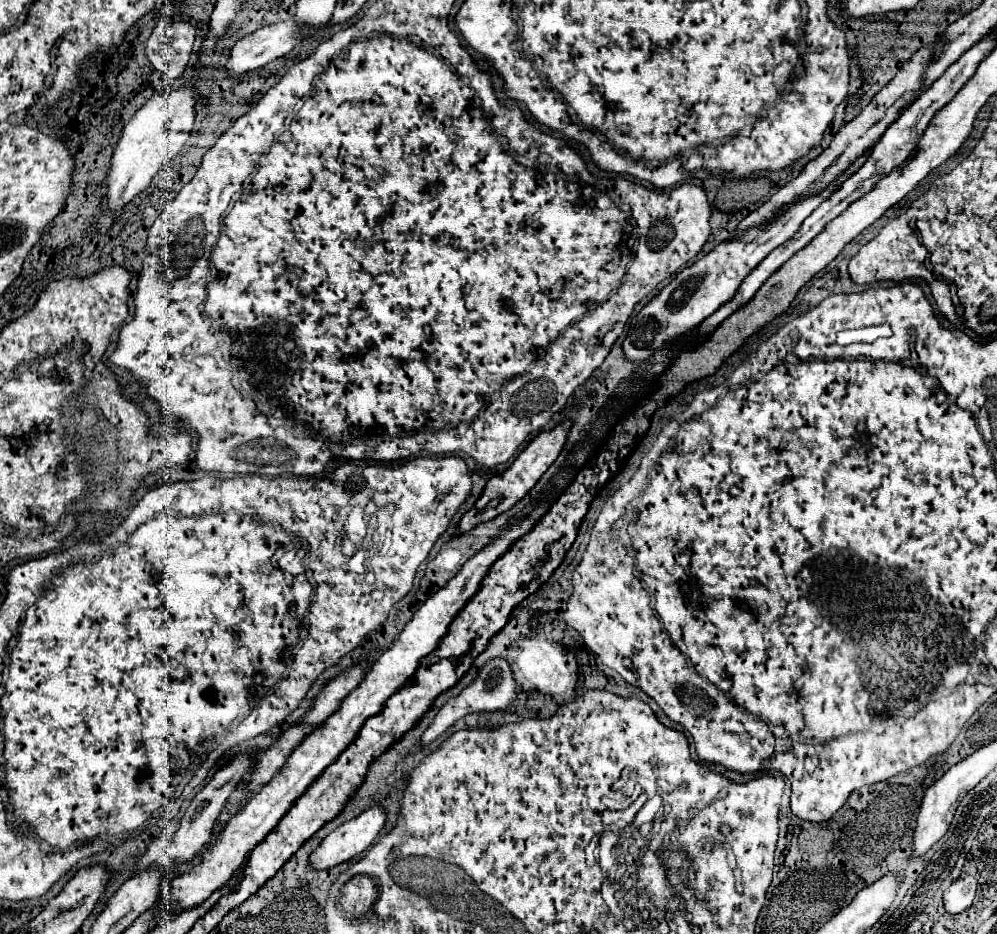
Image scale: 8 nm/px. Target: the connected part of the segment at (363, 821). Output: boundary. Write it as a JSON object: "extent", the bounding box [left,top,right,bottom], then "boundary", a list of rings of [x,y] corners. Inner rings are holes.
{"extent":[311,805,387,869],"boundary":[[[377,805],[363,811],[359,817],[343,823],[335,833],[327,835],[311,855],[315,869],[327,869],[361,855],[387,823],[385,807]]]}

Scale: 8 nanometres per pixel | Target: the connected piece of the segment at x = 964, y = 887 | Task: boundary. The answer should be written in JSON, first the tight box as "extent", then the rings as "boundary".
{"extent":[943,877,977,913],"boundary":[[[959,877],[955,883],[951,883],[943,895],[943,903],[945,903],[945,909],[947,913],[961,913],[965,909],[969,909],[973,905],[973,899],[975,899],[975,893],[977,893],[977,879],[975,877]]]}

